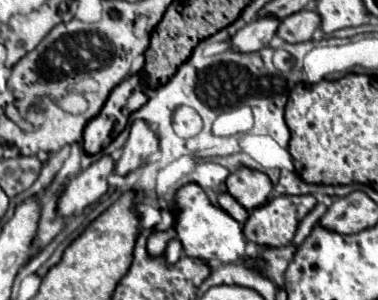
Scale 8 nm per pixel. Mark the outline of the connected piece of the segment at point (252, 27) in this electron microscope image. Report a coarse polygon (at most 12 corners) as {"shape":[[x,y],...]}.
{"shape":[[256,18],[230,38],[232,50],[256,52],[274,38],[280,18]]}

